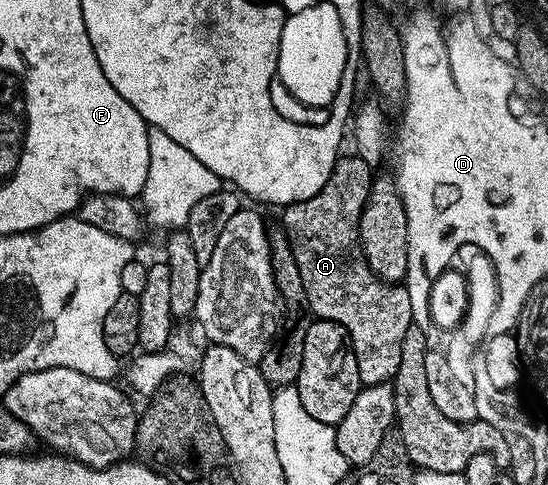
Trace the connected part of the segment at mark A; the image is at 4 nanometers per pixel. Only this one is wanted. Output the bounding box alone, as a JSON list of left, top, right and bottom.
[281,155,413,386]

